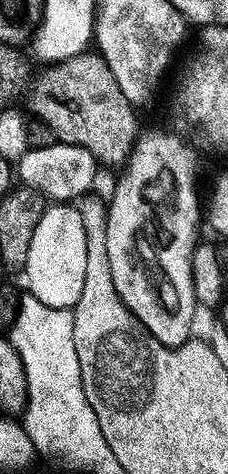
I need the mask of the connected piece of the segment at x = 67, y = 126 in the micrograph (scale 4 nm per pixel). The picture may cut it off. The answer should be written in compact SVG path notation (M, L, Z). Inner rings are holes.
M87 49L76 57L68 57L64 61L41 68L42 72L34 79L30 87L30 111L34 119L44 121L52 129L55 140L68 145L80 145L92 153L103 168L121 168L130 157L130 148L140 134L138 119L134 116L135 104L128 102L120 85L116 85L116 77L112 77L112 69L101 55Z

